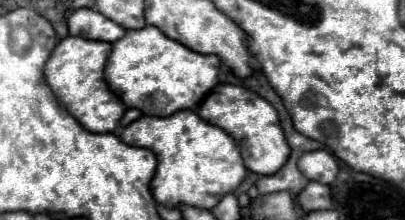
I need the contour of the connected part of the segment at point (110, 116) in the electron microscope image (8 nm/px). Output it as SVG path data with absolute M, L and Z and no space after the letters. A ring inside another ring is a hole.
M66 37L52 51L44 67L44 81L60 101L60 105L72 113L92 133L114 133L126 107L110 93L104 81L104 63L110 55L110 47L104 41L88 41L82 37Z

